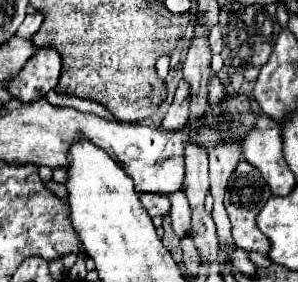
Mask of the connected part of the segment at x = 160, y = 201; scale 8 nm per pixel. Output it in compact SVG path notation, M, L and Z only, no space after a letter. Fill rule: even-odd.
M140 193L139 197L150 217L162 216L170 211L171 203L167 195Z

